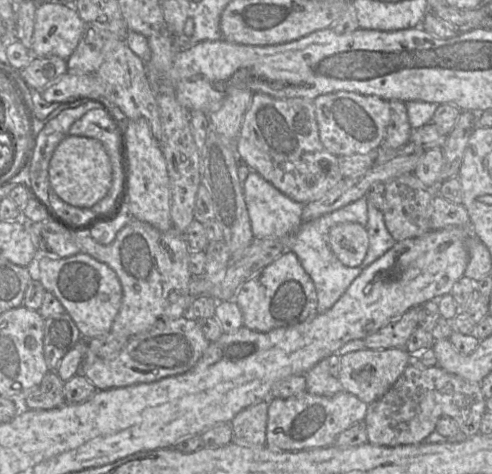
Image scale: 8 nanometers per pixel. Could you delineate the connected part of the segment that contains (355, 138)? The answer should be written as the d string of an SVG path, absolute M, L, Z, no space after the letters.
M338 91L313 100L320 141L335 156L374 153L382 144L389 121L389 102L373 95Z

